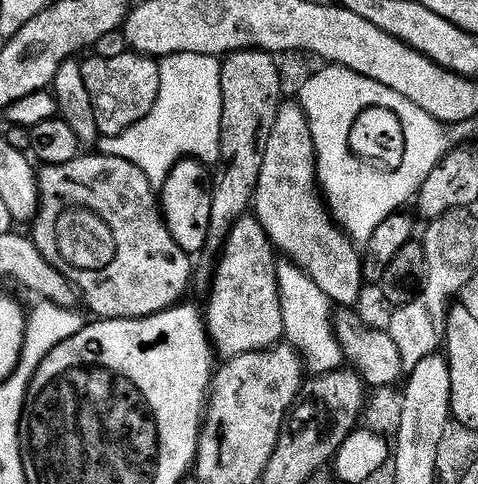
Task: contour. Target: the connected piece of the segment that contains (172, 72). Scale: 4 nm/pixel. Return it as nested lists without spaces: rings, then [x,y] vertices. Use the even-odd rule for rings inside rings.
[[[175,52],[158,60],[158,94],[154,106],[138,122],[113,136],[100,136],[99,151],[105,156],[126,158],[146,174],[159,190],[172,165],[185,158],[198,158],[205,166],[215,165],[220,156],[220,60],[197,52]]]

